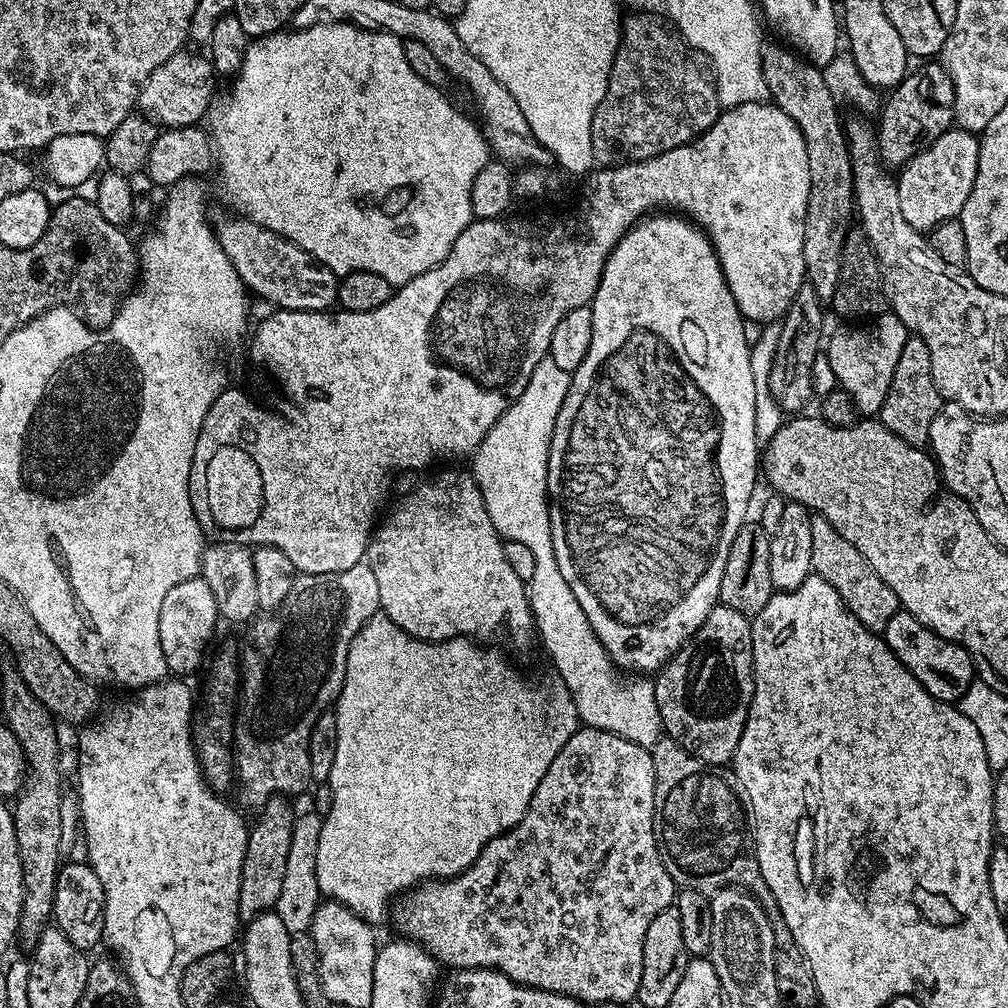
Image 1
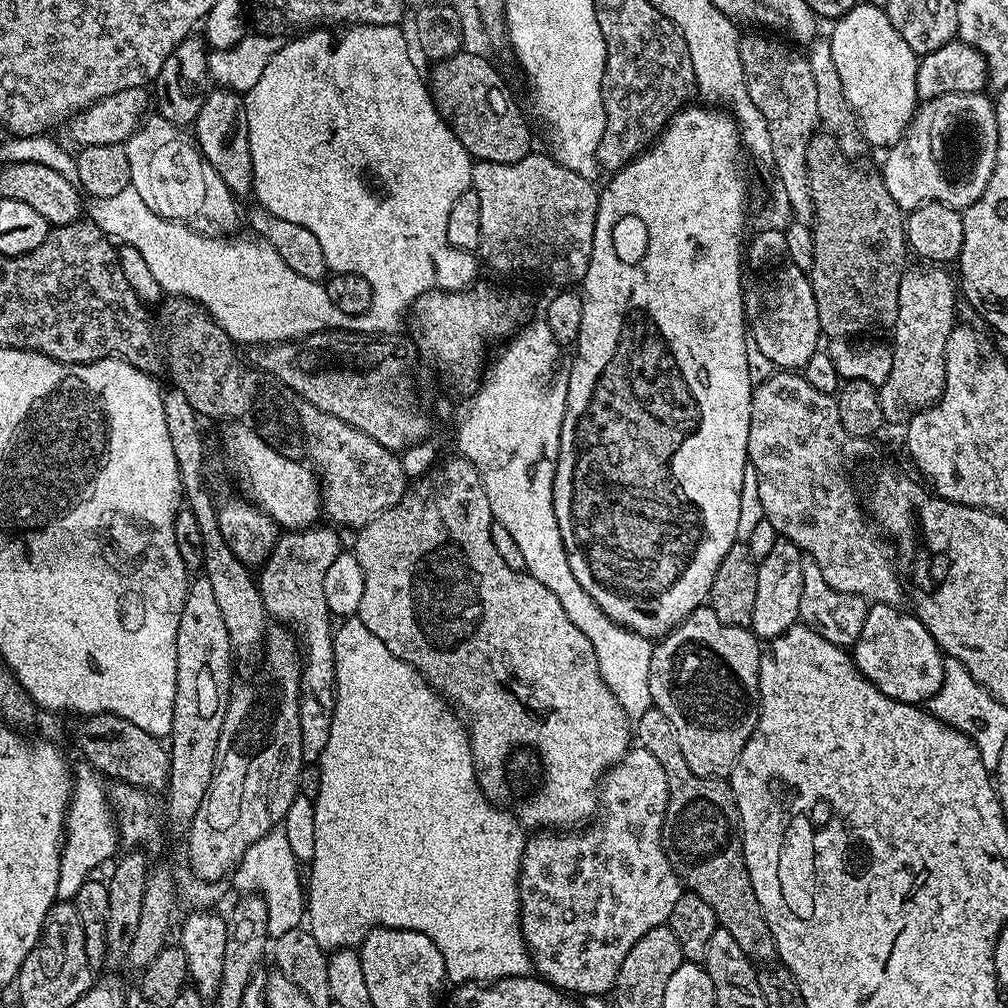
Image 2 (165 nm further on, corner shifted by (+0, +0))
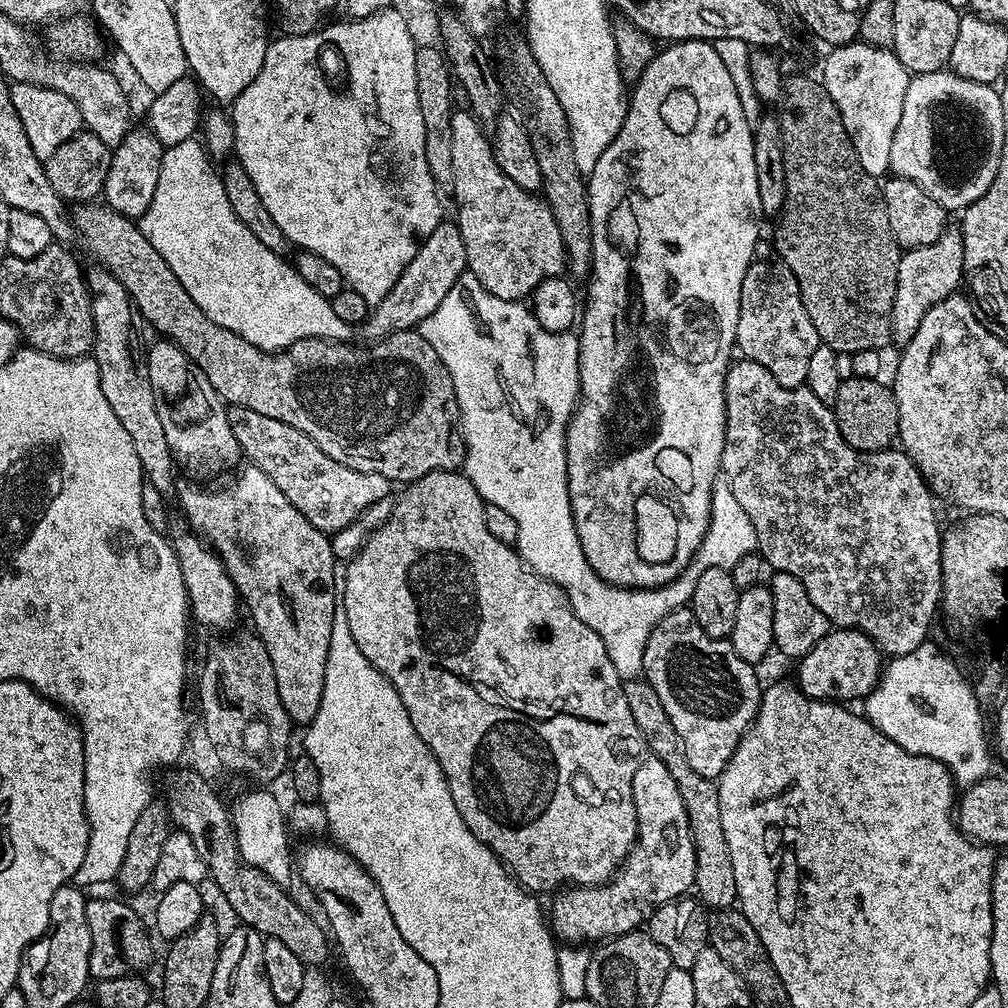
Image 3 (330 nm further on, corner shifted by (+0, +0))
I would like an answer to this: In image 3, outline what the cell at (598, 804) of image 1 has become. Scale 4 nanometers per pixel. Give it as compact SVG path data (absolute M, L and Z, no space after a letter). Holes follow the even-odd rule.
M649 755L647 759L640 760L636 772L637 834L635 844L628 851L628 857L616 869L616 874L611 880L607 880L604 884L565 887L552 904L550 927L559 939L561 936L569 945L588 946L591 945L591 940L603 942L611 940L613 936L624 936L627 932L635 932L657 908L685 895L695 885L694 842L686 818L686 806L682 806L682 794L678 794L678 782L674 782L670 770L666 770L666 766L658 762L656 756Z

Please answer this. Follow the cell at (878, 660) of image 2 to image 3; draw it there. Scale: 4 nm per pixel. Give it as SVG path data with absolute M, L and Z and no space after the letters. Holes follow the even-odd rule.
M857 628L830 630L804 656L799 657L795 683L811 700L833 702L863 701L876 689L882 675L881 649L875 640Z

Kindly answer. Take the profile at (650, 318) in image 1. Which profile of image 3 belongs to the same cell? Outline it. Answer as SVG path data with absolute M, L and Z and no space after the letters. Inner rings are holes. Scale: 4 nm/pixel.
M681 40L661 47L646 66L646 70L634 82L633 88L636 89L633 92L631 89L630 103L627 105L624 114L622 130L618 130L614 142L610 142L610 146L606 146L606 150L602 150L602 158L598 160L594 170L586 178L588 209L592 219L592 270L590 279L587 281L587 284L589 283L588 301L585 304L583 301L582 319L578 324L578 335L580 337L580 398L566 430L566 466L568 467L570 506L574 514L574 526L578 534L578 542L582 546L582 554L586 554L586 562L596 571L598 578L602 578L608 584L613 584L619 588L661 588L664 584L669 584L670 581L676 579L685 568L693 563L696 551L700 549L700 543L704 541L708 523L712 520L712 488L722 472L720 459L724 453L724 435L726 434L724 379L734 360L738 310L742 298L742 278L746 278L746 270L753 264L754 257L757 255L755 252L756 243L760 240L760 228L756 223L762 220L762 213L759 204L757 171L754 166L755 138L753 136L753 125L742 110L742 101L734 90L734 78L730 78L730 70L726 70L726 62L722 62L722 58L718 58L715 43L707 40Z

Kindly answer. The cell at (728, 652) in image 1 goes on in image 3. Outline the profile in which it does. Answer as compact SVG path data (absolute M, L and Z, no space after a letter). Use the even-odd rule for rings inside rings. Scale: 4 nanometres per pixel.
M691 607L675 608L670 615L662 618L662 622L652 627L650 638L646 642L643 679L654 686L662 707L666 709L666 714L670 714L670 722L674 722L674 730L678 730L678 738L684 747L686 762L690 762L690 766L694 766L694 770L698 770L698 774L707 780L720 777L738 742L756 719L762 695L762 683L756 677L756 672L753 665L734 654L731 639L710 638L706 630L698 626Z

